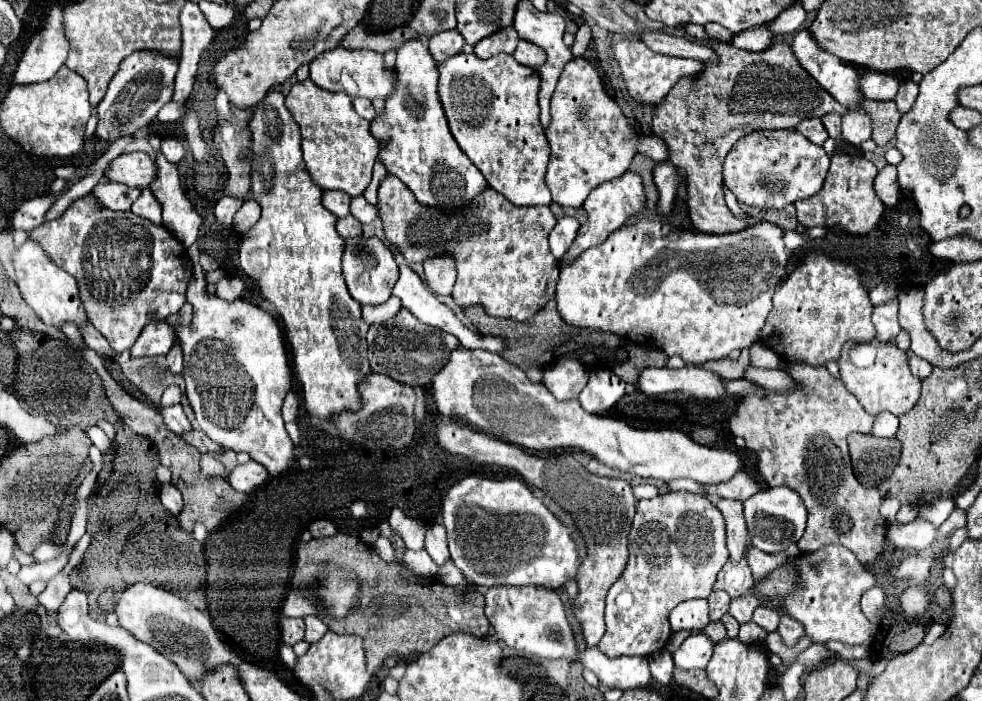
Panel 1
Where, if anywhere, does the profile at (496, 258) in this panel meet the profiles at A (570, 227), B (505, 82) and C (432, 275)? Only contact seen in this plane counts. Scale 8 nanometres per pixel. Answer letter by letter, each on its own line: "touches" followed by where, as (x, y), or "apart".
A: touches (549, 245)
B: touches (513, 203)
C: touches (454, 267)

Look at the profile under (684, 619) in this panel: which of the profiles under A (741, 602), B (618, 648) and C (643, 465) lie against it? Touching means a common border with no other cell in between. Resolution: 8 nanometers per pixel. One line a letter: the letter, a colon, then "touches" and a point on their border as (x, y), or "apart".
A: apart
B: touches (677, 605)
C: apart

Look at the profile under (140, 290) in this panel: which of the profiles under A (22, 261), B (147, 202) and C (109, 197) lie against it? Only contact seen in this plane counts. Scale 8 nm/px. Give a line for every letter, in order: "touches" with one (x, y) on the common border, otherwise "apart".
A: touches (64, 271)
B: touches (145, 218)
C: touches (106, 206)

